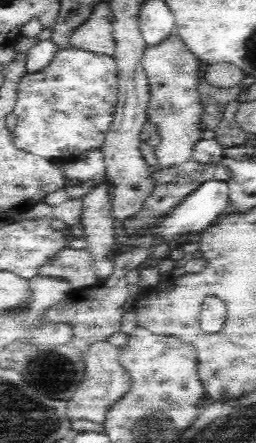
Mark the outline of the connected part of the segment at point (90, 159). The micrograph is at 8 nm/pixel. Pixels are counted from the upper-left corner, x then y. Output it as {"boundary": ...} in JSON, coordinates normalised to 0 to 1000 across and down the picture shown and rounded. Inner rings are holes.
{"boundary":[[[398,327],[328,341],[313,354],[258,363],[258,386],[250,400],[258,409],[305,409],[305,413],[344,413],[375,409],[383,395],[414,395],[414,363],[398,345]]]}

